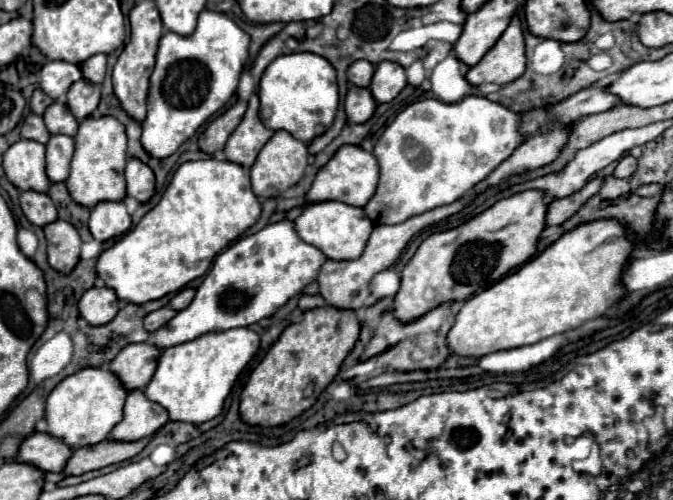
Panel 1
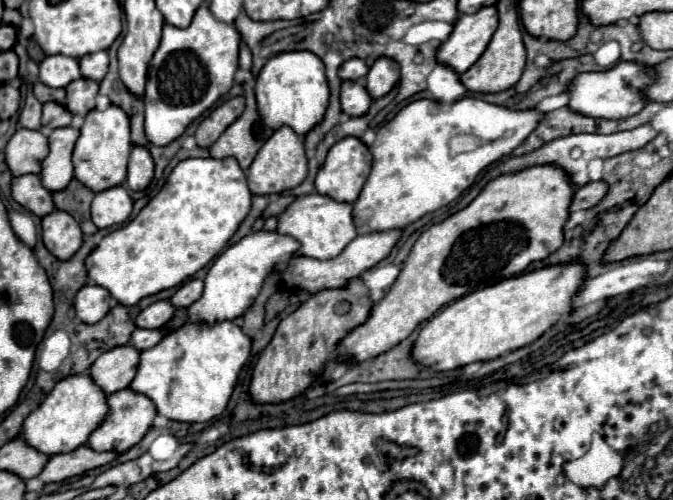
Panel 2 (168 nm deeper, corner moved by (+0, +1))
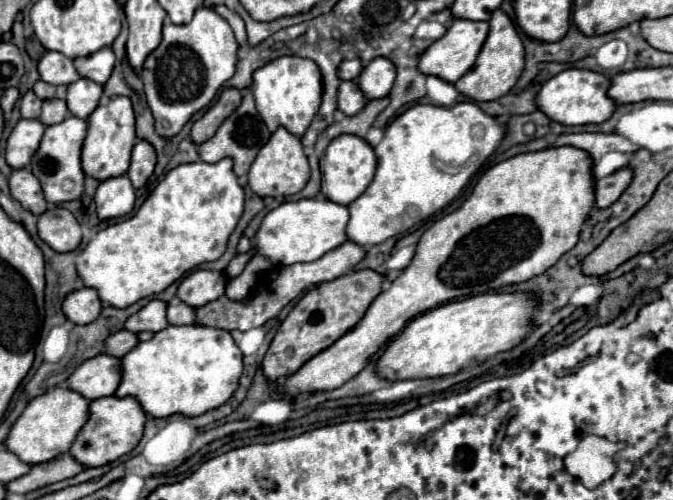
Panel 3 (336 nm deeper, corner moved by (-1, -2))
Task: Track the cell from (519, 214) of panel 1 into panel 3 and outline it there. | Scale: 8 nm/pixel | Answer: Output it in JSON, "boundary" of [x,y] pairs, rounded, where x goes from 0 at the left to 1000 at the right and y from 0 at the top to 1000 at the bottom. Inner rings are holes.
{"boundary":[[[816,294],[798,306],[774,306],[753,322],[744,322],[724,338],[715,358],[709,362],[700,394],[673,426],[661,430],[658,438],[646,442],[623,478],[617,514],[611,518],[608,534],[572,578],[545,618],[542,634],[516,662],[504,682],[492,694],[459,718],[438,750],[426,754],[415,782],[441,790],[447,782],[483,782],[501,778],[533,742],[539,742],[557,706],[587,678],[602,650],[640,622],[664,602],[700,594],[712,586],[724,586],[733,578],[744,578],[750,570],[777,566],[795,550],[810,546],[822,534],[834,510],[854,494],[860,482],[860,462],[866,442],[875,434],[881,418],[881,354],[878,354],[878,314],[851,294]]]}

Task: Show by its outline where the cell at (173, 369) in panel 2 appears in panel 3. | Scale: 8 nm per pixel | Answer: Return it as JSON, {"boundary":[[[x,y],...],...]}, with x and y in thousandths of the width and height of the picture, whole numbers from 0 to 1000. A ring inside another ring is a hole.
{"boundary":[[[251,650],[227,678],[207,686],[180,718],[183,758],[174,794],[201,794],[224,834],[296,834],[334,810],[355,774],[361,706],[334,658],[308,650]]]}

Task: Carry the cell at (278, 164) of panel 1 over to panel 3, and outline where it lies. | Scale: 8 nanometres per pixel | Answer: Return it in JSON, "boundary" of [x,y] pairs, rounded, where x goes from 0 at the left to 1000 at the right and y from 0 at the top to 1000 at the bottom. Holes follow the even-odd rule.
{"boundary":[[[412,258],[403,278],[397,282],[397,290],[388,298],[388,306],[379,314],[370,346],[370,374],[379,390],[385,394],[412,394],[412,390],[435,390],[444,386],[456,362],[459,362],[459,326],[447,290],[447,278],[435,266],[429,266],[426,258]]]}

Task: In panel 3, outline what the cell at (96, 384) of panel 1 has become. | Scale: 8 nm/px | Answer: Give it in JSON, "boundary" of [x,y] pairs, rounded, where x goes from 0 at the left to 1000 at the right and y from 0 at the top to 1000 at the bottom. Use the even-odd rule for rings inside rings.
{"boundary":[[[82,774],[61,794],[52,794],[19,850],[7,882],[10,898],[43,930],[67,926],[91,906],[100,906],[114,878],[120,854],[132,842],[132,810],[135,802],[129,802],[123,790],[103,774]]]}

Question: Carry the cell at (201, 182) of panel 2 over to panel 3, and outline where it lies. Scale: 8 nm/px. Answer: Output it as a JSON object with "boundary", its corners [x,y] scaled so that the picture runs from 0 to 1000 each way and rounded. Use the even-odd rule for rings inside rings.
{"boundary":[[[340,314],[322,326],[272,326],[245,350],[245,358],[230,374],[230,382],[215,398],[198,434],[162,450],[132,482],[114,518],[114,546],[126,574],[144,578],[153,606],[186,618],[212,594],[245,582],[254,566],[287,542],[293,530],[322,522],[334,506],[340,470],[352,454],[361,418],[364,382],[346,346],[346,322],[340,322]]]}

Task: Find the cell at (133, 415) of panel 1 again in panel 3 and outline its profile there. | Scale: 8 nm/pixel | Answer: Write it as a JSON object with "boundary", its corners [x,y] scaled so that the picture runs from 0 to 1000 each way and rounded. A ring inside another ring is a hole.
{"boundary":[[[171,790],[150,794],[150,798],[135,802],[132,822],[135,822],[132,842],[123,850],[111,886],[103,898],[103,906],[114,922],[120,922],[126,934],[147,934],[156,926],[168,926],[177,914],[195,906],[204,894],[204,886],[210,882],[218,830],[201,794],[183,794],[183,798],[171,794]]]}

